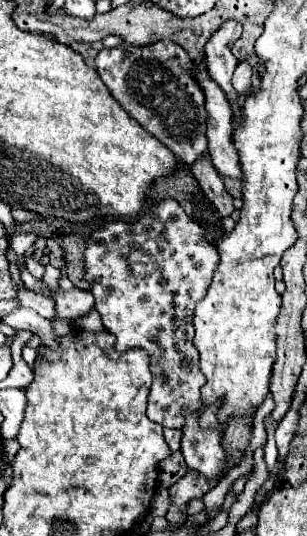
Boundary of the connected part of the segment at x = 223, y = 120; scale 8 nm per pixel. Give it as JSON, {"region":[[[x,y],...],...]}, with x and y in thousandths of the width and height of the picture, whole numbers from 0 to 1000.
{"region":[[[642,118],[642,151],[668,170],[668,203],[674,203],[674,259],[681,259],[681,293],[700,315],[726,330],[792,334],[792,319],[779,312],[779,285],[752,267],[759,252],[759,211],[733,174],[707,162],[707,155],[674,140],[668,121]]]}

